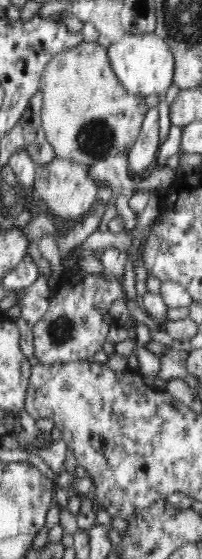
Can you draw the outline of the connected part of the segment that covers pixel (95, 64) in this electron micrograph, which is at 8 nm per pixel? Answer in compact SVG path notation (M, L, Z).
M96 41L80 43L56 53L45 66L40 91L43 94L40 114L43 131L53 146L54 156L91 166L104 157L129 151L141 131L148 111L145 98L134 96L123 87L111 68L107 48Z

